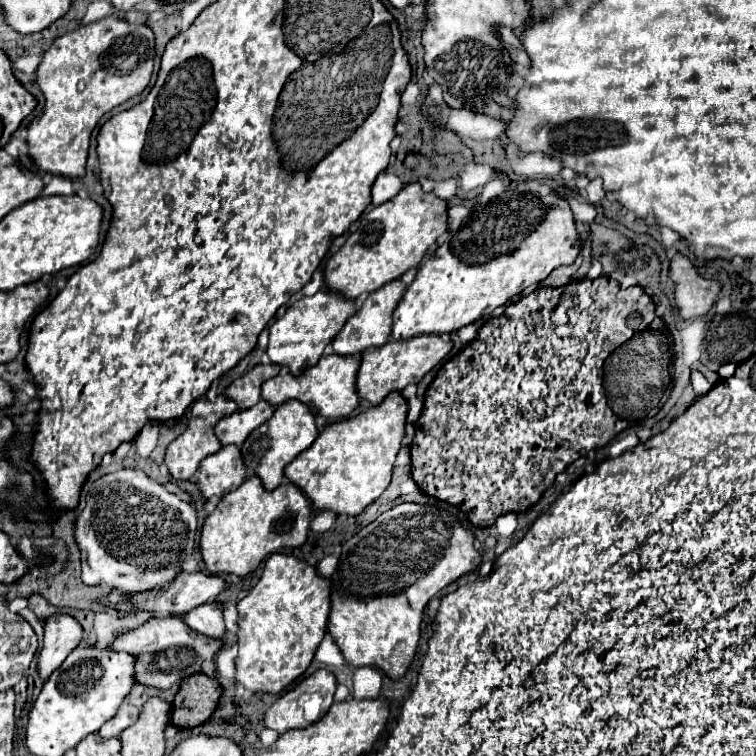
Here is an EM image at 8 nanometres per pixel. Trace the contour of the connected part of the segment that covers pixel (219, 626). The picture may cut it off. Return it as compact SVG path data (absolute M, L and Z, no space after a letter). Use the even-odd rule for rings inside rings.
M213 601L213 603L205 603L189 613L183 615L185 623L197 631L203 633L207 637L213 639L221 639L225 635L225 621L223 621L223 605Z

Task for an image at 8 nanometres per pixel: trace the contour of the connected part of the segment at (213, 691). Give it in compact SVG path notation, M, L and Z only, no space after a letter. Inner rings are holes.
M205 673L185 677L171 703L173 705L171 723L181 729L205 723L213 715L219 697L221 697L221 685L217 683L217 679L207 677Z

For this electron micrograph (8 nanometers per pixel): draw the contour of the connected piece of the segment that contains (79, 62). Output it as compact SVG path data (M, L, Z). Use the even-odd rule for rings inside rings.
M105 17L97 23L81 25L75 31L67 31L51 43L37 69L37 85L45 95L45 109L39 121L31 123L27 129L29 157L33 159L37 169L67 179L79 179L85 175L89 139L99 119L113 107L139 95L149 85L155 57L153 45L153 31L147 25L131 25L115 17Z

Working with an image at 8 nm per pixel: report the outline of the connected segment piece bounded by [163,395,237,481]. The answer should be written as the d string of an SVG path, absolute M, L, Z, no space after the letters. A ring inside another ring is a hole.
M219 395L213 403L207 401L205 397L193 403L193 407L191 407L191 419L189 419L189 423L187 423L185 433L181 433L175 441L169 443L169 447L167 447L167 451L165 451L165 459L163 459L163 463L167 465L169 475L171 475L175 481L179 481L179 479L181 479L181 481L191 479L191 477L195 475L199 463L201 463L207 455L213 455L213 453L217 453L217 451L221 449L221 443L217 441L213 429L215 429L215 425L217 425L219 419L223 419L223 417L235 413L235 411L237 411L237 405L235 405L233 401L229 401L225 395Z

